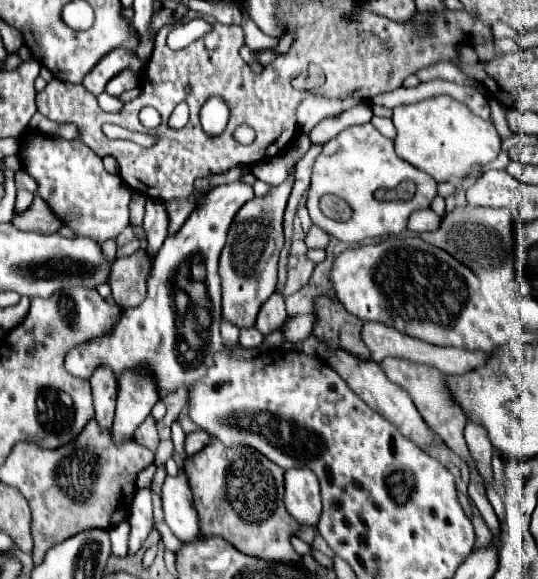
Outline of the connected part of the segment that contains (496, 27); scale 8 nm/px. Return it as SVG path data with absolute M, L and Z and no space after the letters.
M495 21L491 23L491 31L495 37L511 37L511 39L517 39L519 33L515 33L515 29L511 29L507 23L503 21Z

